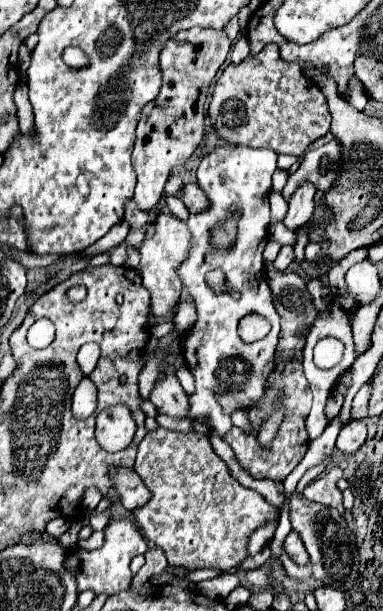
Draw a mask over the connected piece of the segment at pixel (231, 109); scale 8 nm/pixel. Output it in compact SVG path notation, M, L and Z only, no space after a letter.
M266 45L256 57L246 57L240 65L224 69L214 87L208 115L212 127L226 143L268 147L296 157L330 131L332 119L324 93L296 63L284 61L276 45Z

